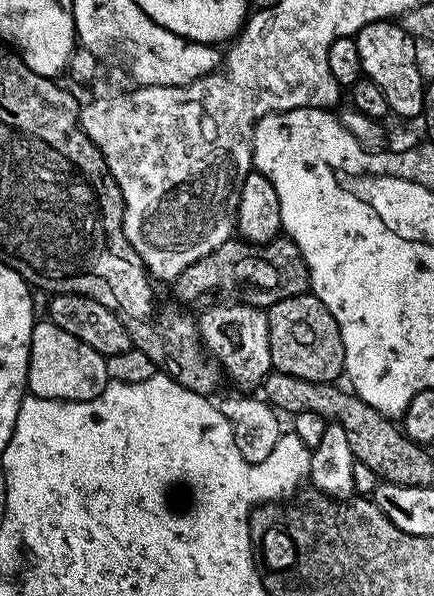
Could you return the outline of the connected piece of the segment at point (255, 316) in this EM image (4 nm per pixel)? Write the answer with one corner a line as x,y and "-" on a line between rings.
222,303
204,310
196,318
197,332
201,335
201,344
204,345
206,354
216,364
220,365
224,376
229,377
238,385
238,390
253,391
256,387
264,386
265,378
273,369
271,363
271,343
269,342
269,314
266,310
258,309
255,305
243,305
240,303

